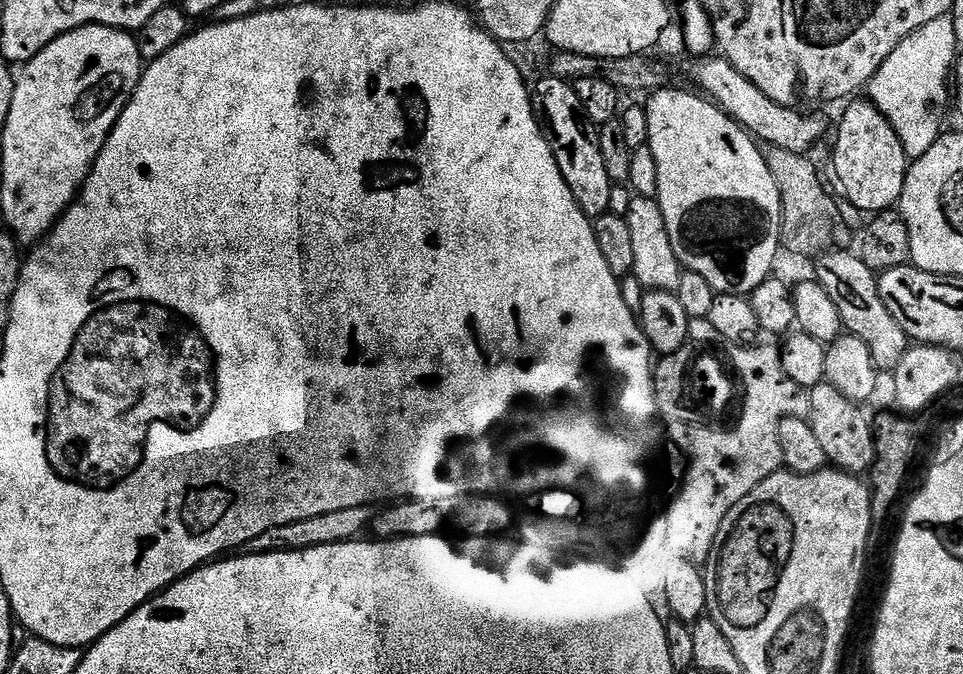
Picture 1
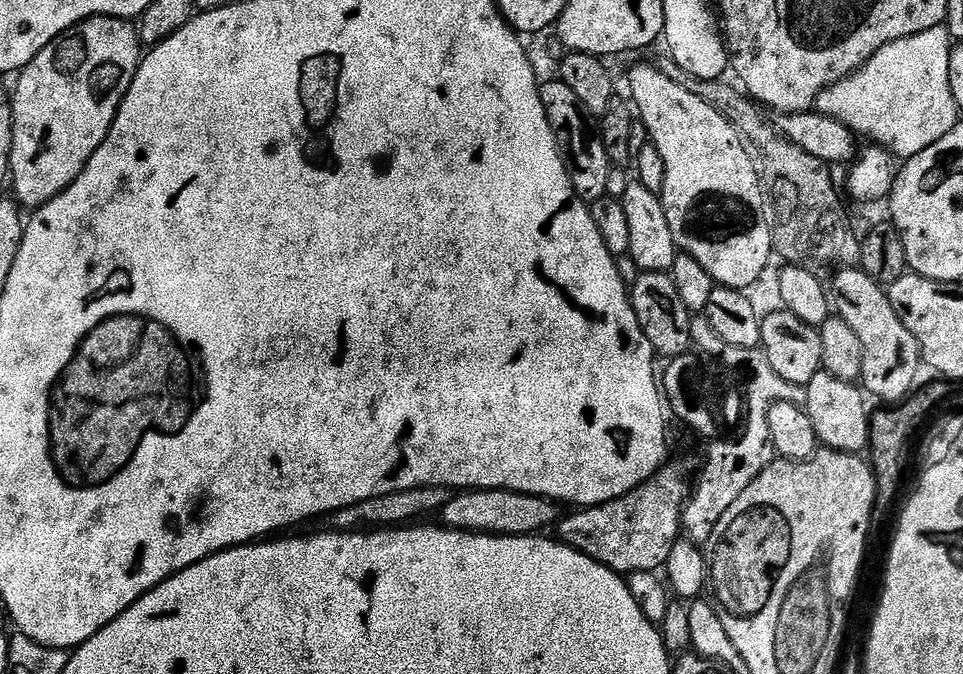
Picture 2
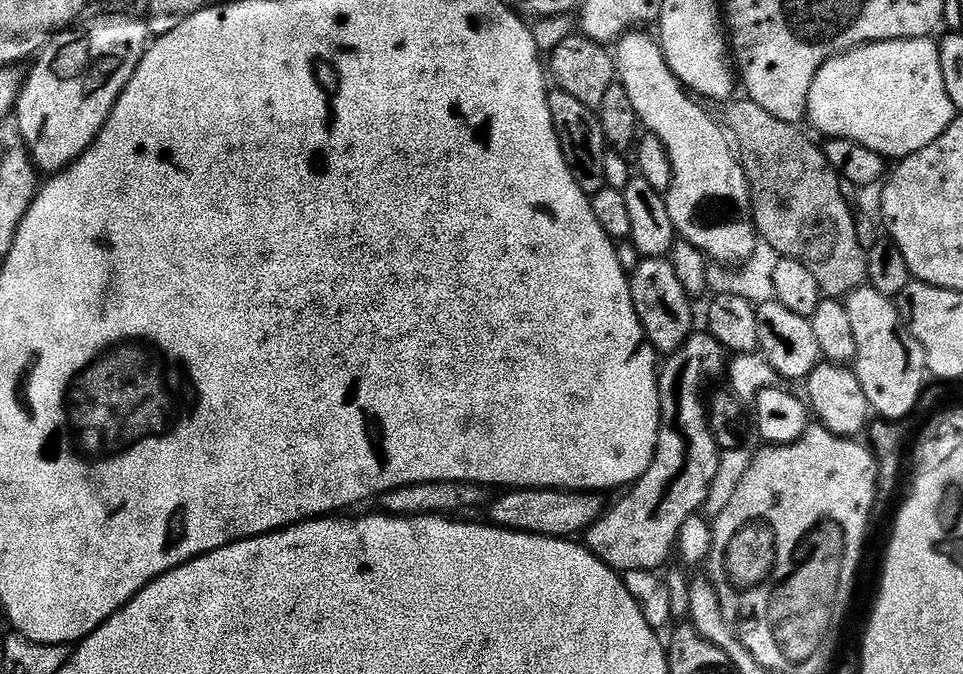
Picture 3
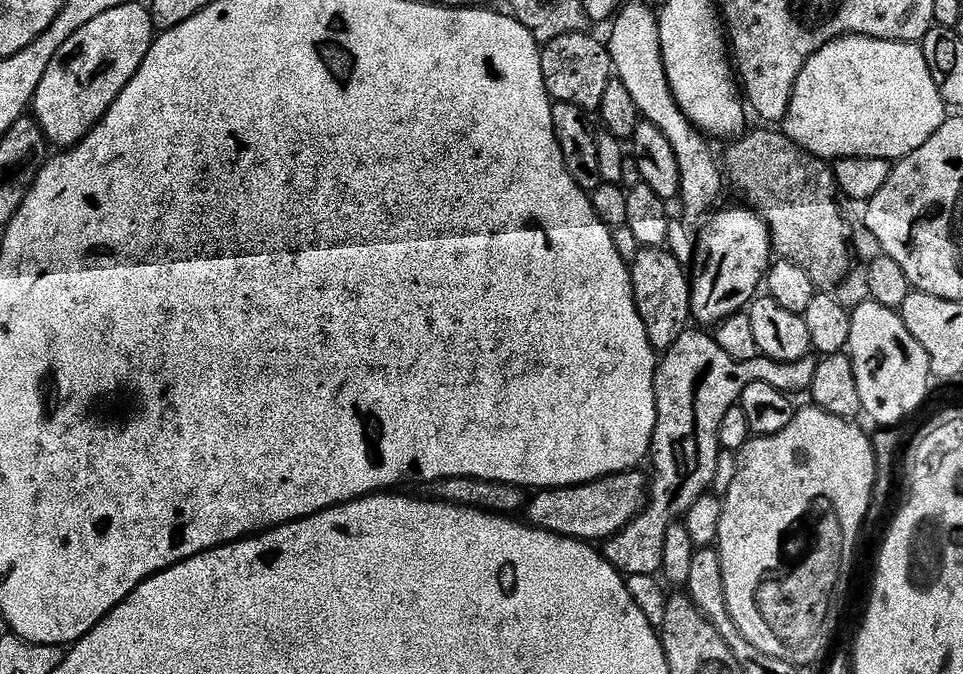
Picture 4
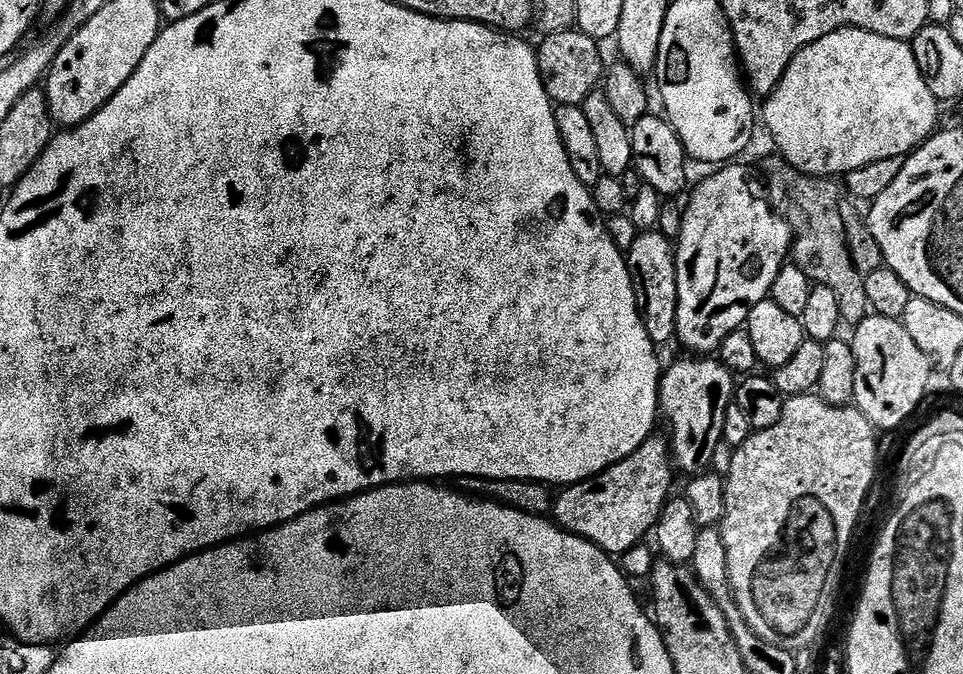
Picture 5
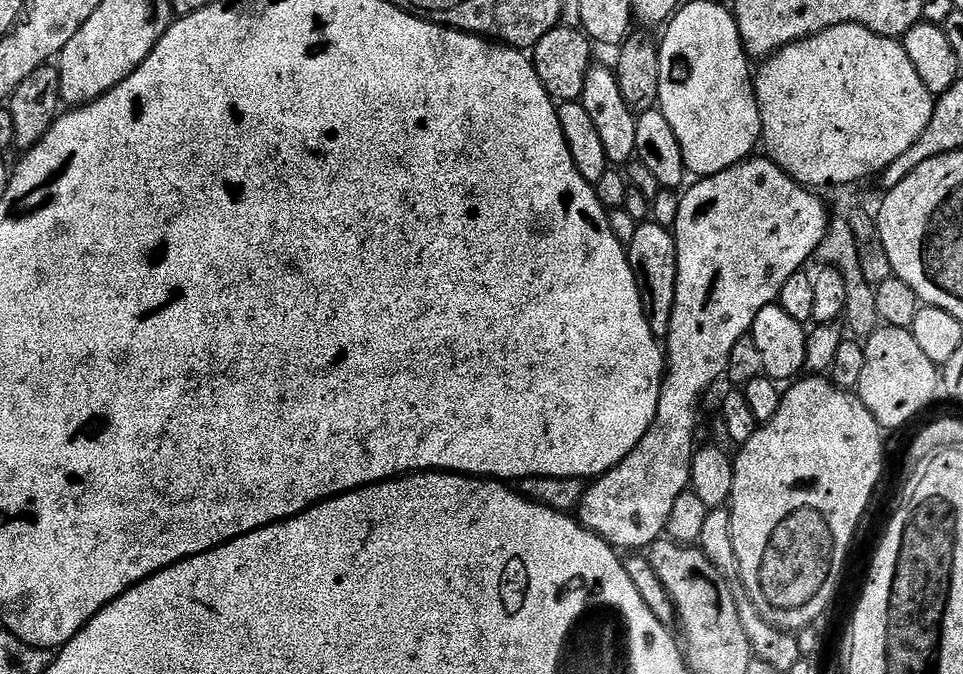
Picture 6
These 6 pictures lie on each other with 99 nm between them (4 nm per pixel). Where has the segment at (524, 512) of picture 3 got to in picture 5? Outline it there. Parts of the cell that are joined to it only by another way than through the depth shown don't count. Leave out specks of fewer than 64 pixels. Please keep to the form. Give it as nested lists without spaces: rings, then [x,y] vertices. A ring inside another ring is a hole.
[[[653,434],[622,462],[588,480],[567,485],[561,491],[564,493],[555,497],[551,515],[565,532],[589,540],[613,558],[623,557],[655,529],[661,510],[673,495],[672,472],[674,461],[669,441]]]

